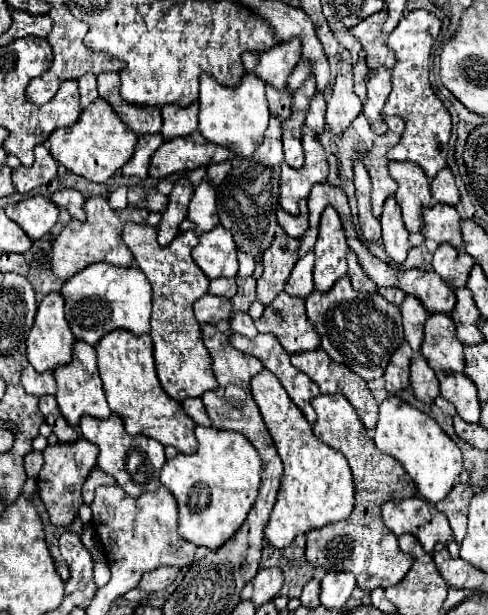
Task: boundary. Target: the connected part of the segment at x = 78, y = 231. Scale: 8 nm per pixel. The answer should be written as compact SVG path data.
M103 196L87 198L85 200L85 214L87 214L87 222L81 223L76 219L71 219L57 237L57 240L53 242L51 270L61 280L69 280L73 274L87 268L93 262L107 262L107 264L113 264L113 266L129 268L133 264L133 254L121 240L123 226L125 226L125 222L145 222L147 216L149 216L147 208L137 208L137 206L113 210L109 206L109 200L103 198Z

